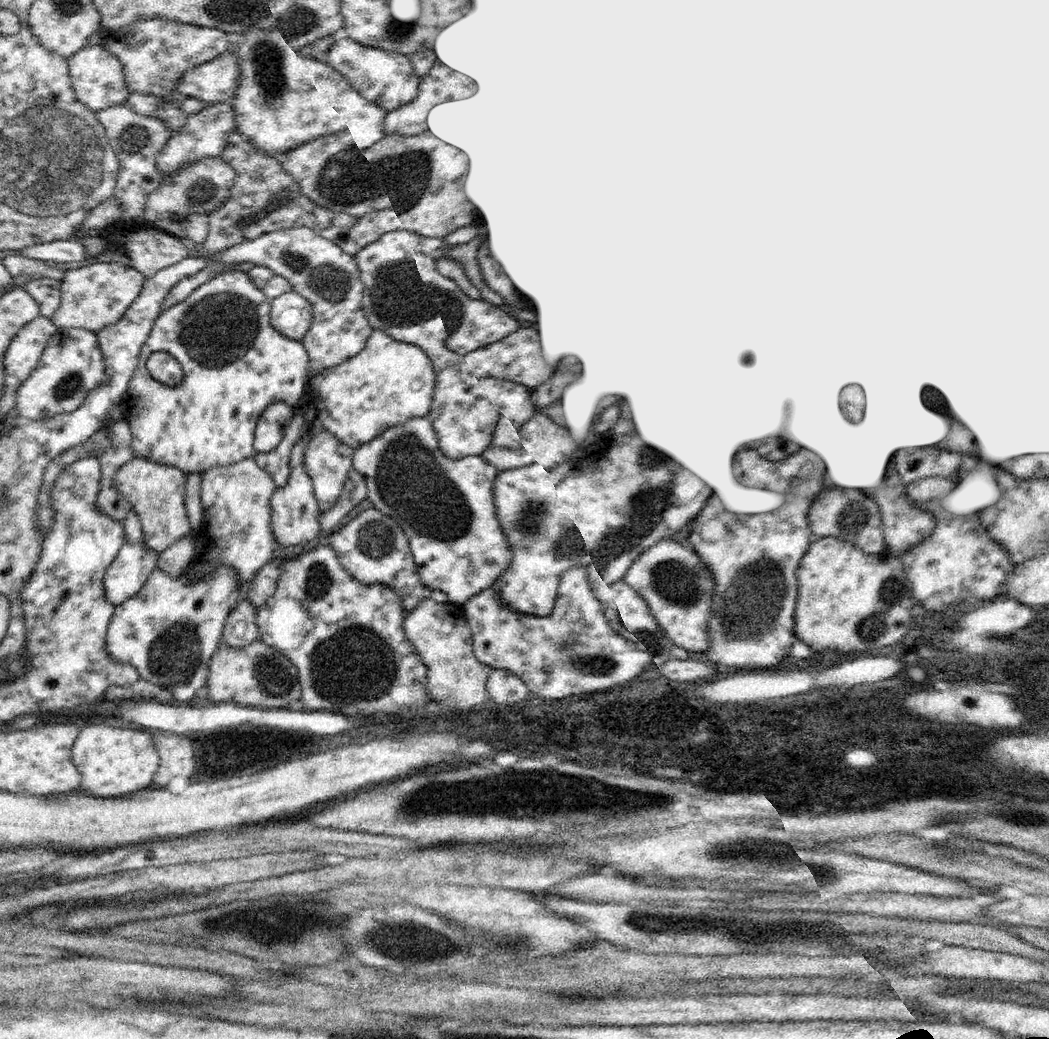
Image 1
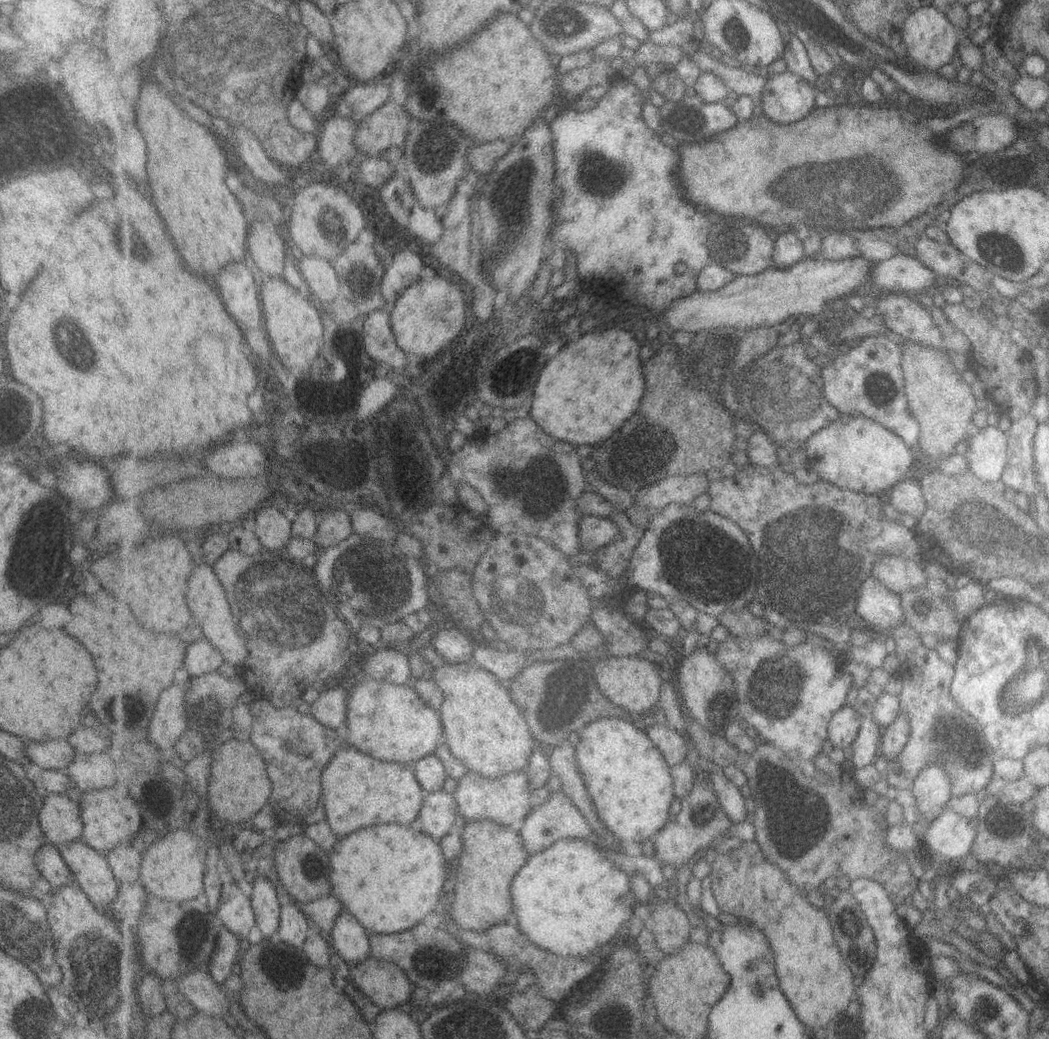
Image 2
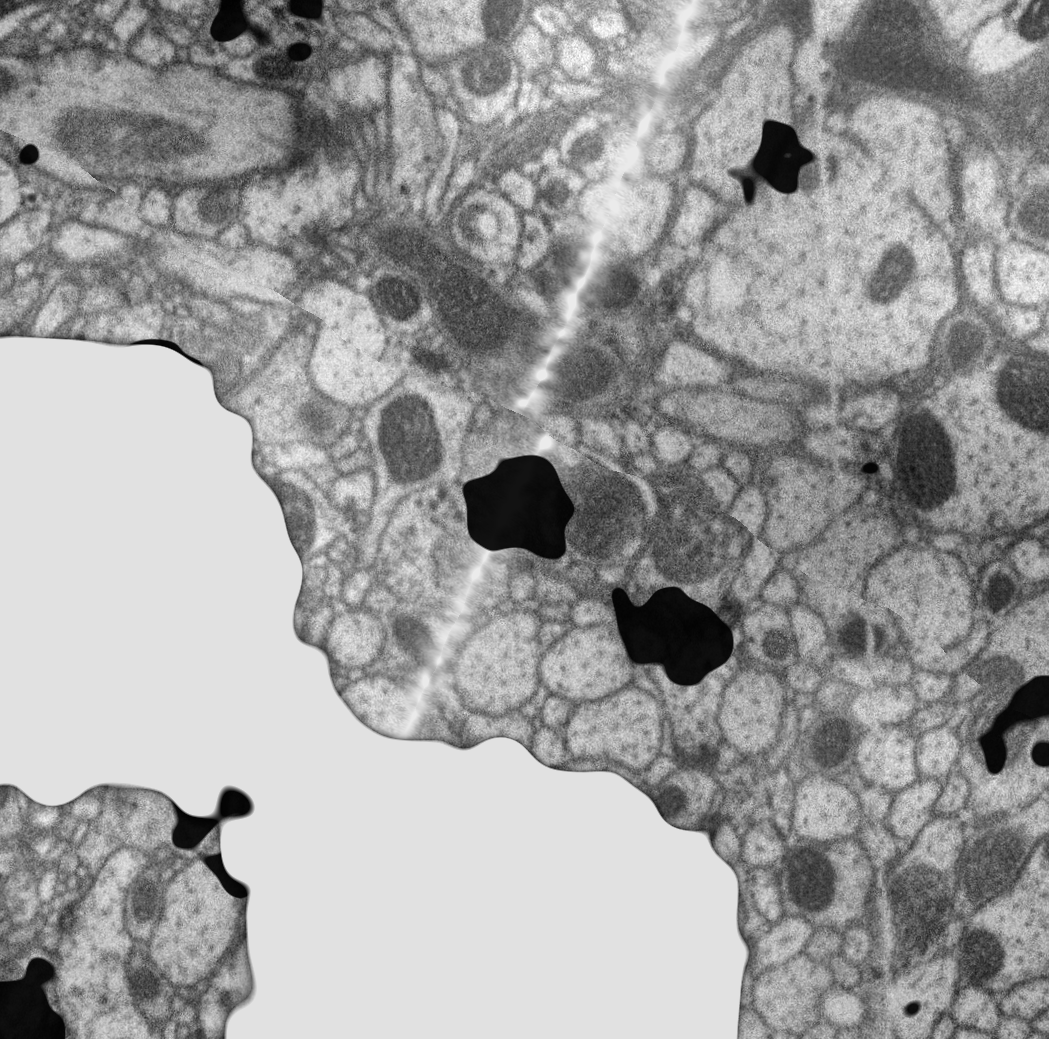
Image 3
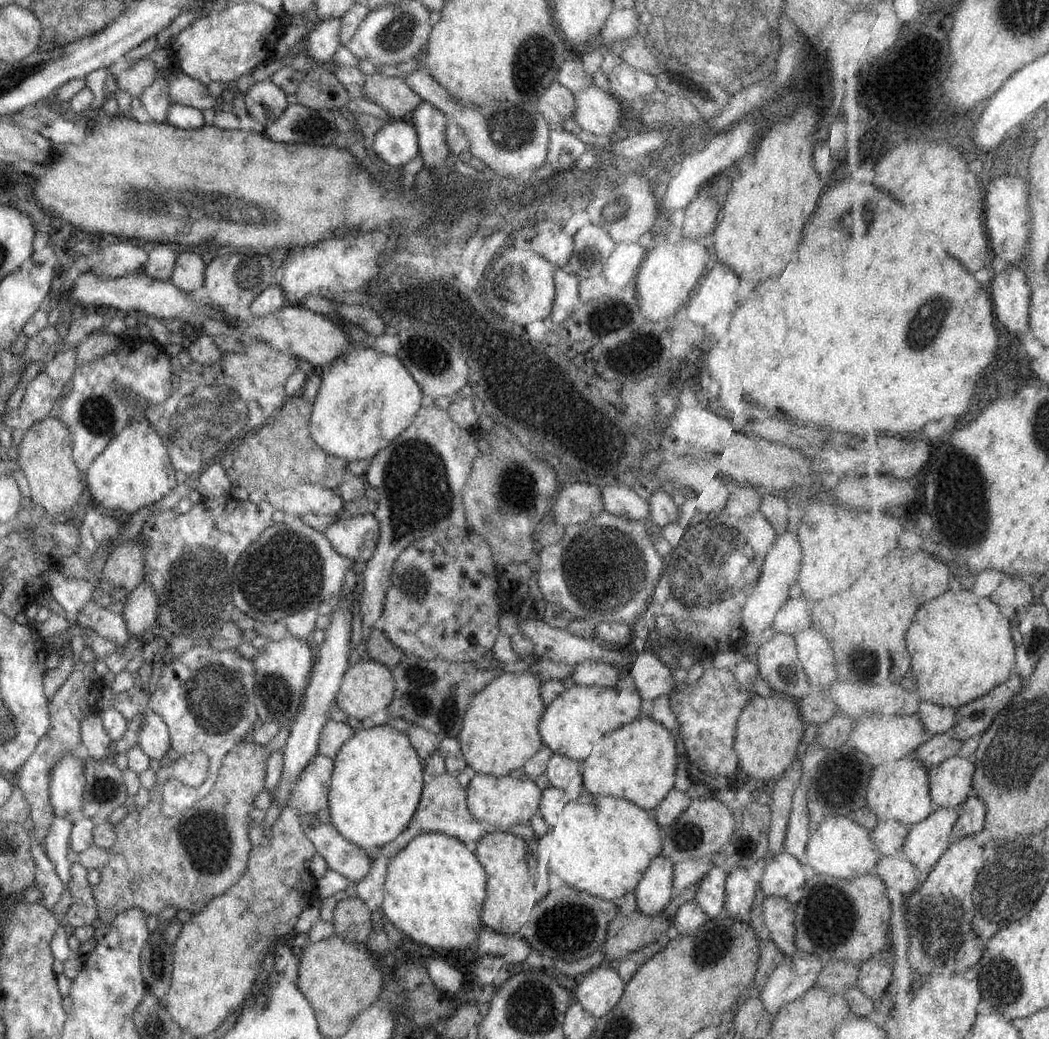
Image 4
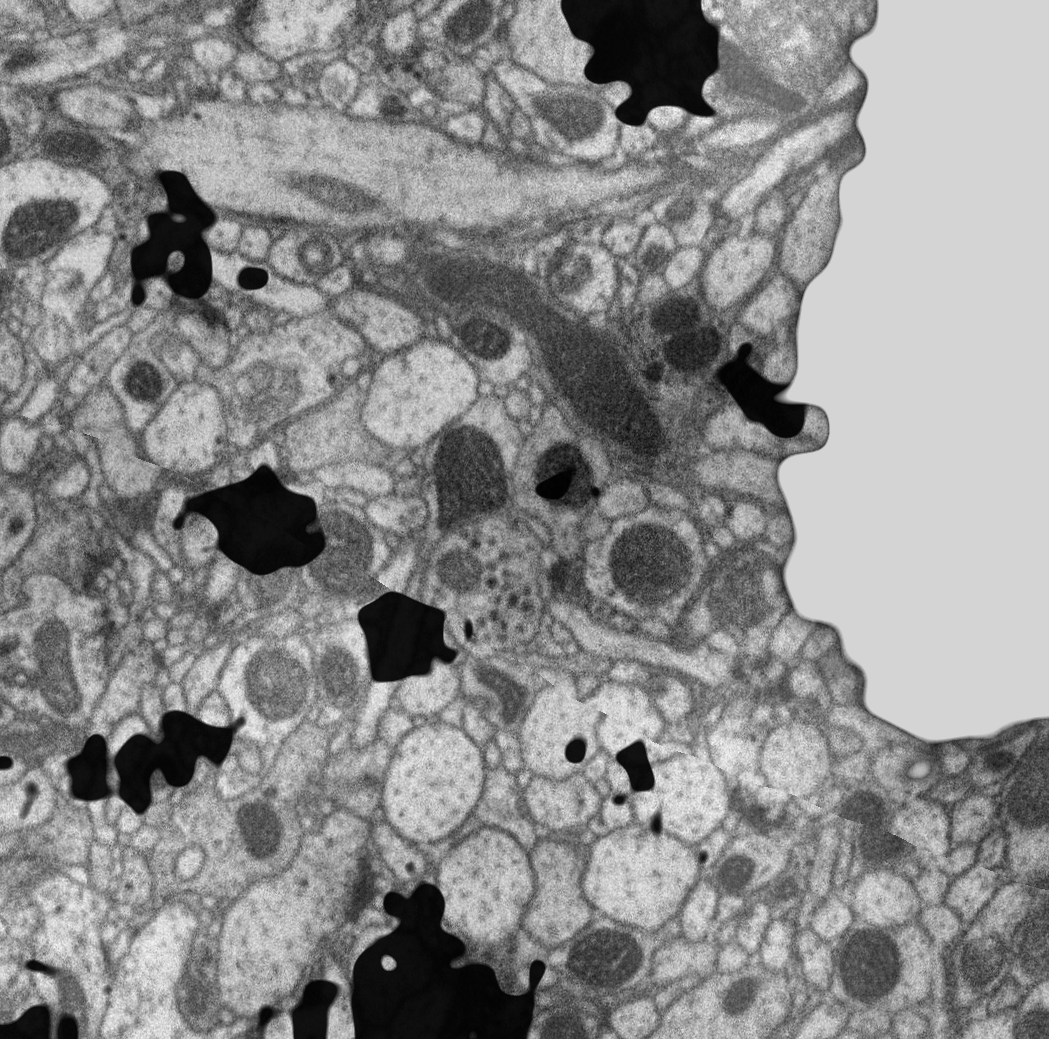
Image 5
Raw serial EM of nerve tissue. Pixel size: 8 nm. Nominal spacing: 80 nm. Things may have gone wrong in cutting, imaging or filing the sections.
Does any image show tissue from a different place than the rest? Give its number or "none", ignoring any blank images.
1

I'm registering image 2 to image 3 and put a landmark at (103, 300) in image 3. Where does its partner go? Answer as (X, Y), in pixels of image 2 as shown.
(871, 326)

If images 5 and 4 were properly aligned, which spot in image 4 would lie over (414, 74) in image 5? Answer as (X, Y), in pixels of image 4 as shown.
(340, 91)

